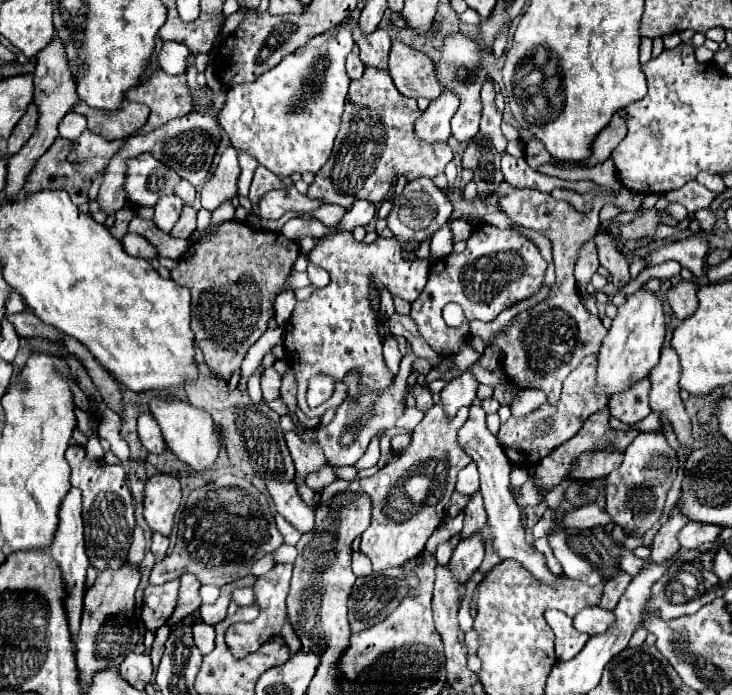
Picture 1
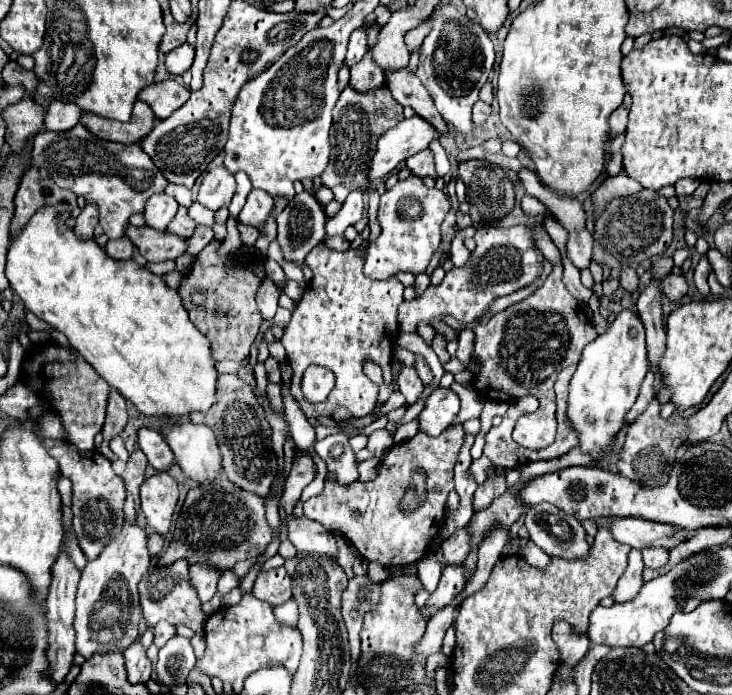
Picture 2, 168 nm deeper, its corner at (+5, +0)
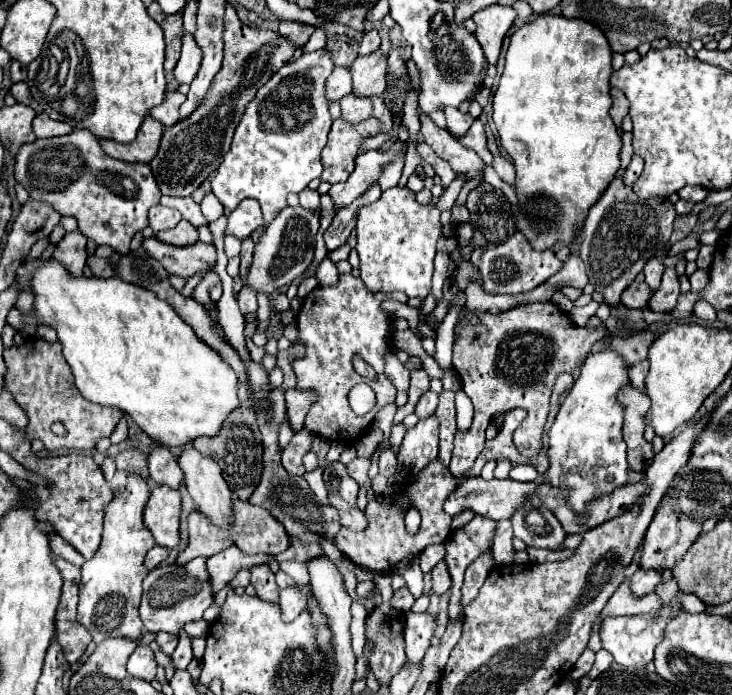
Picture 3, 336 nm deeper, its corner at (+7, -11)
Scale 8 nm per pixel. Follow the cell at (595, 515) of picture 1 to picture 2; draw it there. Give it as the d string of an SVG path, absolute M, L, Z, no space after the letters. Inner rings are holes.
M598 520L598 526L608 526L614 540L638 550L650 546L662 546L670 550L690 538L690 532L682 528L674 528L670 524L650 524L650 520Z

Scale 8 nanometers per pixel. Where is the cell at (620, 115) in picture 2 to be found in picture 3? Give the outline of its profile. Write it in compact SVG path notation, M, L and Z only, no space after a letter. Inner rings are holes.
M616 87L610 89L610 95L612 95L612 109L610 109L610 117L612 121L620 127L622 125L622 119L628 115L628 99L624 97L624 93Z

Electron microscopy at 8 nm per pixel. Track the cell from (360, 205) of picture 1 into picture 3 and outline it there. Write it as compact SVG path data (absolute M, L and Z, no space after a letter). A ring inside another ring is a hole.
M372 185L364 195L360 195L358 199L354 199L348 207L336 211L330 227L326 229L324 233L324 241L326 241L326 249L328 251L334 251L338 249L342 243L346 243L346 239L350 237L352 229L356 227L356 215L358 215L358 209L376 201L380 197L380 187L378 185Z

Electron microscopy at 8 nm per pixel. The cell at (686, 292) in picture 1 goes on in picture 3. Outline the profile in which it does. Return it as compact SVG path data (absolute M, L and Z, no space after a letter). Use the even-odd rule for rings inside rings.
M668 267L662 275L662 283L660 287L654 291L648 309L650 311L660 311L660 313L668 313L676 307L680 295L680 283L678 283L678 275L674 271L674 267Z

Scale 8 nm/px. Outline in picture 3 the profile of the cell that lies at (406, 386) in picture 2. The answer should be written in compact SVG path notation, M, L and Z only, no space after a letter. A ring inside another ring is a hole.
M390 347L388 355L384 357L384 363L386 363L386 367L384 367L386 377L394 383L396 389L404 389L406 391L408 389L408 383L410 383L410 371L398 361L394 347Z

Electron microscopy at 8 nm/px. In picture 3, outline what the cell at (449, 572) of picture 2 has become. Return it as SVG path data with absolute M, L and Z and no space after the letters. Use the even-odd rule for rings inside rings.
M408 613L406 615L406 629L404 629L404 641L406 641L406 663L416 665L422 661L426 649L430 647L430 639L436 629L436 619L428 613Z

